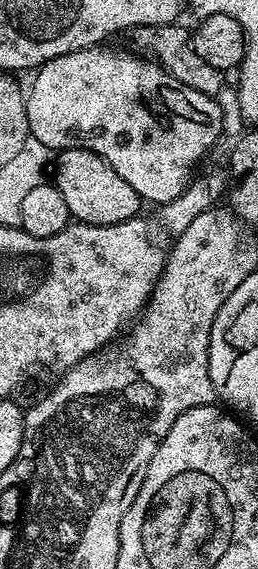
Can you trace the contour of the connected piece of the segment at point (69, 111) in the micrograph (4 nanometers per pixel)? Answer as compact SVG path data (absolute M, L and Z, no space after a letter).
M95 47L93 49L77 49L68 55L60 55L51 61L45 61L39 65L33 74L34 82L31 83L30 89L25 94L26 114L28 115L28 127L30 136L35 137L40 143L46 144L51 151L61 151L63 149L87 149L96 155L100 155L136 191L143 202L150 203L155 201L155 206L161 207L167 205L172 199L176 199L185 189L190 186L192 178L195 176L198 164L202 161L202 156L213 147L218 141L218 136L222 133L222 109L217 104L215 98L204 95L200 91L192 91L184 83L180 83L172 75L168 75L159 65L152 61L145 61L142 57L136 57L129 51L121 53L118 49L106 49L107 47Z

